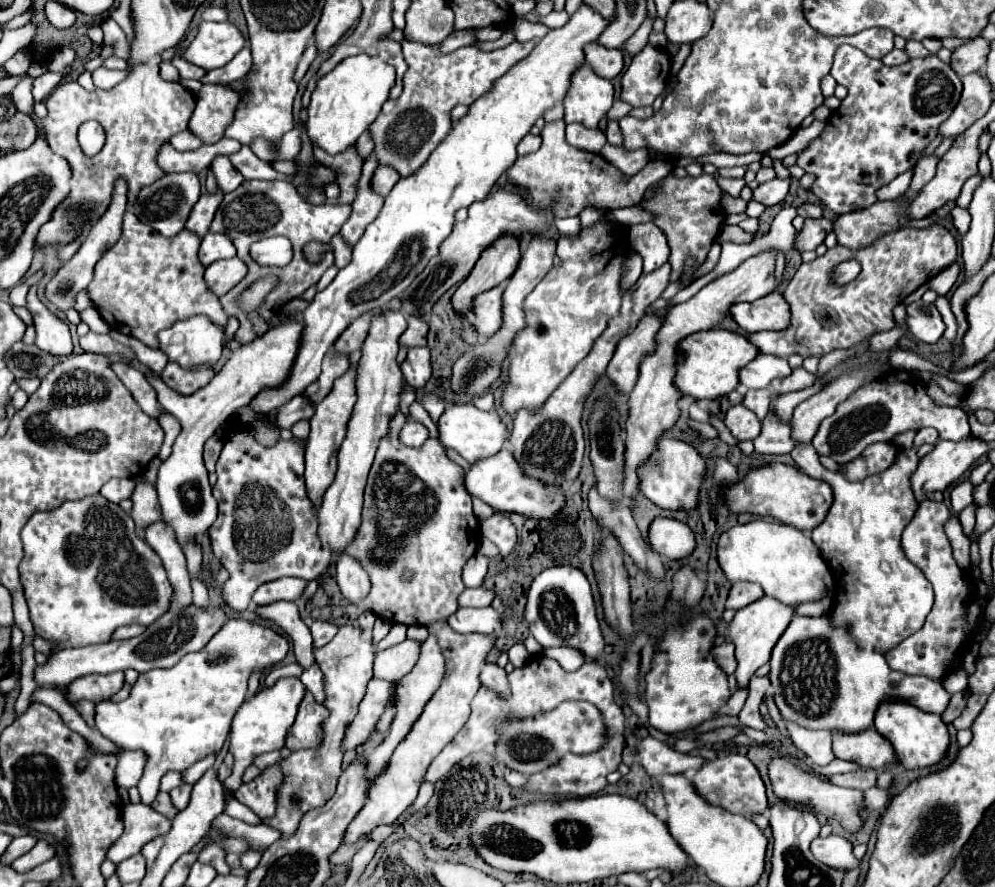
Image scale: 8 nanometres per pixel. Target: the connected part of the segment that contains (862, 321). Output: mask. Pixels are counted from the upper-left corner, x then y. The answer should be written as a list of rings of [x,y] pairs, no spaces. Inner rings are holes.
[[[942,224],[928,230],[900,228],[858,250],[838,244],[832,250],[826,250],[826,254],[818,256],[814,262],[802,264],[786,286],[784,298],[790,306],[790,326],[780,332],[746,334],[746,338],[760,352],[782,358],[788,358],[790,354],[824,356],[838,348],[850,348],[860,344],[870,334],[894,328],[892,308],[896,308],[908,294],[918,290],[938,272],[948,268],[954,260],[956,240]],[[844,260],[858,260],[862,264],[862,272],[850,284],[838,288],[830,284],[828,274],[838,262]]]

